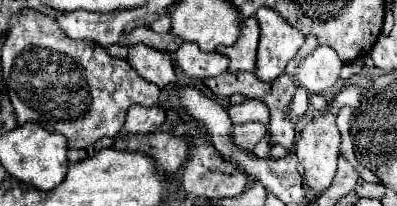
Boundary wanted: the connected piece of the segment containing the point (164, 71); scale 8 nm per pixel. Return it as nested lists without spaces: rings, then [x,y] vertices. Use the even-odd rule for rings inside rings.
[[[132,44],[128,46],[126,60],[138,72],[140,78],[150,80],[160,88],[170,86],[176,80],[176,72],[168,52],[150,48],[146,44]]]

